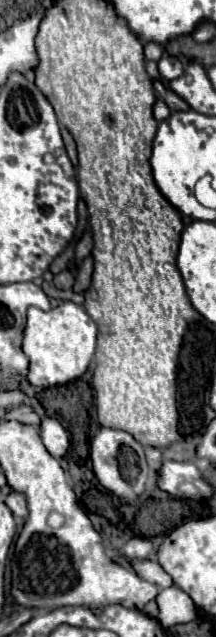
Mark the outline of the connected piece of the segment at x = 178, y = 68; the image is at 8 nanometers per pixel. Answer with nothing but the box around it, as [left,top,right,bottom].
[158,55,182,81]

